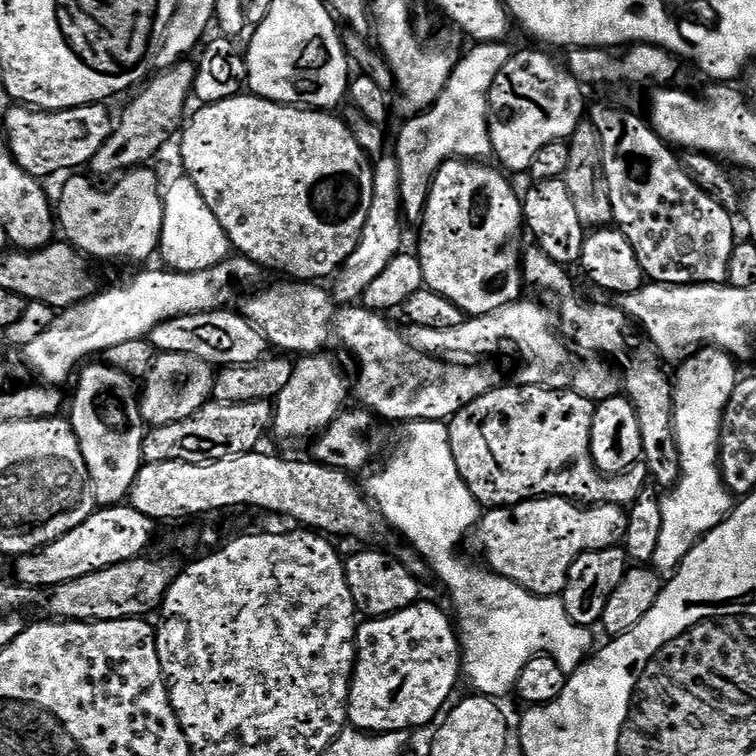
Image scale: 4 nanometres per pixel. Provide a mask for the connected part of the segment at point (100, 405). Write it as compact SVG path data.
M88 362L79 369L80 377L76 380L76 389L73 390L72 396L70 392L70 404L72 400L72 416L70 415L70 423L72 429L74 430L76 437L78 438L80 445L82 446L82 454L86 458L86 466L90 470L92 475L92 481L96 487L96 499L101 505L111 506L113 504L119 504L121 502L127 501L129 499L132 487L134 486L134 480L138 478L140 473L140 465L145 463L144 458L144 434L146 431L146 425L142 414L140 413L140 397L138 395L138 388L134 385L133 377L122 374L116 368L112 367L111 364L107 362L101 362L101 364L92 364L96 362Z

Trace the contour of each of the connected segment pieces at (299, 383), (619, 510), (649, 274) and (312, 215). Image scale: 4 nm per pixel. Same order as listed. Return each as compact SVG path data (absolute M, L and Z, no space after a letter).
M304 354L292 365L290 382L274 400L274 432L288 440L299 436L312 436L324 431L332 419L340 415L344 404L350 400L350 380L340 373L340 368L328 354Z
M542 496L535 500L523 500L520 504L508 504L504 508L489 508L481 515L480 523L475 529L474 536L480 539L480 548L484 551L487 567L492 571L499 573L500 576L510 578L512 582L518 586L522 586L526 590L530 590L539 596L560 596L566 586L566 578L570 574L570 566L574 566L574 562L582 554L586 554L590 550L606 550L607 548L615 548L625 543L627 534L628 513L621 505L618 504L593 504L589 503L585 506L583 503L566 500L563 496Z
M600 104L591 109L590 119L602 142L604 177L610 190L610 206L615 227L626 236L637 254L645 277L654 284L722 284L730 270L730 254L738 237L732 225L733 213L722 207L711 192L702 190L688 173L681 157L675 156L667 140L662 139L647 119L624 108Z
M241 94L231 96L225 100L219 100L213 104L204 104L196 113L187 117L182 128L180 140L180 160L184 163L187 179L198 186L198 194L214 210L214 218L226 230L228 243L239 255L255 262L261 269L273 268L276 272L285 272L285 277L295 278L300 282L316 282L319 276L331 277L339 272L340 268L354 254L354 250L360 245L362 226L366 226L366 214L370 214L370 202L374 198L374 164L368 153L362 150L360 139L355 131L344 120L336 117L332 110L321 110L295 104L279 104L273 100L263 100L261 96Z

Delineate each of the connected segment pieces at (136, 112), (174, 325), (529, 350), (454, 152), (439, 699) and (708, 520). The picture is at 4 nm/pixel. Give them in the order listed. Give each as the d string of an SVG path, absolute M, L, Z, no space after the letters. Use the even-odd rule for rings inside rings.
M185 58L179 64L157 71L135 93L137 96L125 106L124 113L118 116L110 138L106 138L102 150L98 150L98 154L92 159L90 172L93 173L91 172L91 175L116 178L125 172L132 171L133 168L152 162L148 160L154 159L163 150L164 143L172 135L175 137L181 131L186 120L184 107L187 106L188 96L190 100L190 93L195 86L196 64L191 59Z
M217 310L215 312L194 312L170 318L154 326L151 334L152 347L157 353L182 352L202 358L202 362L220 368L236 368L239 364L253 364L263 360L269 351L268 339L239 311Z
M521 298L485 316L465 318L458 326L450 326L450 330L409 327L406 335L420 352L441 358L492 358L488 356L495 352L516 351L517 358L524 365L517 370L515 383L541 384L543 388L568 388L593 402L613 396L612 372L604 365L607 363L600 358L585 358L577 354L553 325L552 328L548 325L548 312L542 305Z
M504 42L473 43L472 49L457 59L450 80L438 99L423 112L409 117L409 121L401 128L396 157L401 211L407 221L418 222L423 219L429 188L445 161L455 158L484 160L492 156L488 126L489 94L494 86L494 78L498 78L502 66L506 66L512 56L513 49L508 46Z
M414 603L389 616L365 619L357 627L356 669L352 672L352 685L348 695L348 724L353 729L369 734L407 733L408 728L420 728L432 719L435 721L453 699L452 691L455 690L456 683L462 680L458 632L453 617L451 620L436 604L424 603Z
M707 346L689 356L692 357L677 370L676 376L674 372L674 422L680 454L680 480L673 488L667 489L666 495L661 499L662 534L650 563L661 574L675 572L694 545L706 534L710 534L710 530L717 528L734 507L733 493L724 484L724 475L720 472L720 431L724 425L724 408L730 394L734 394L738 364L727 352Z

